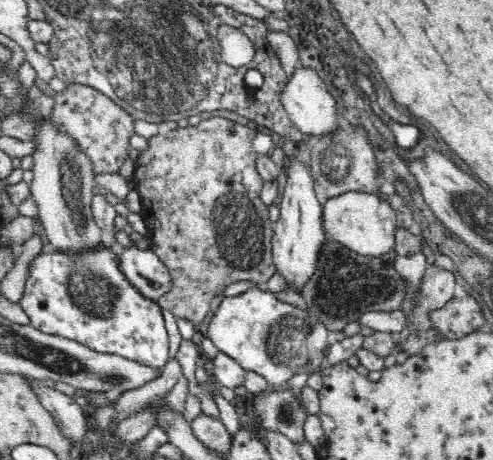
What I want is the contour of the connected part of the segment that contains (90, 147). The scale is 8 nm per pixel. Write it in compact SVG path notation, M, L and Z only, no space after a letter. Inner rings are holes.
M67 83L66 88L62 91L58 91L53 96L53 101L54 106L50 121L53 122L53 125L57 126L63 134L67 134L67 136L80 147L80 150L92 163L95 174L119 173L120 168L124 166L124 162L130 160L130 156L128 155L131 147L130 137L136 134L136 129L134 129L136 118L118 103L114 102L114 100L108 95L98 91L96 88L78 83Z

